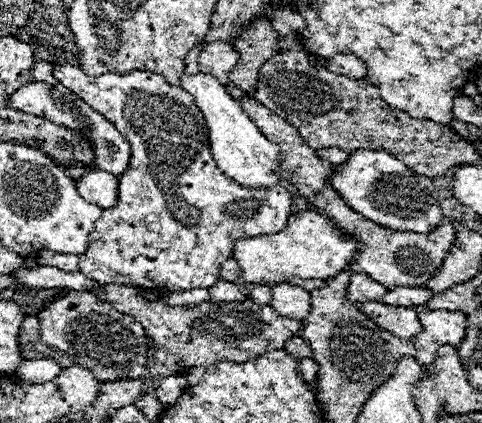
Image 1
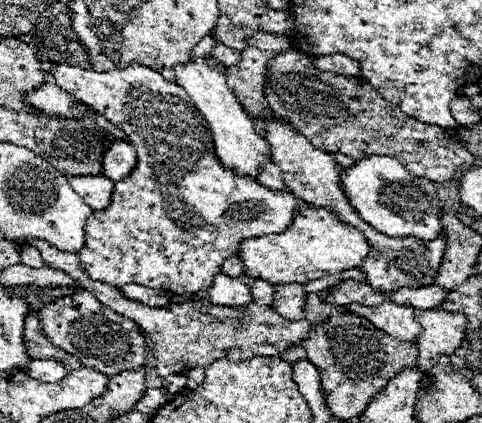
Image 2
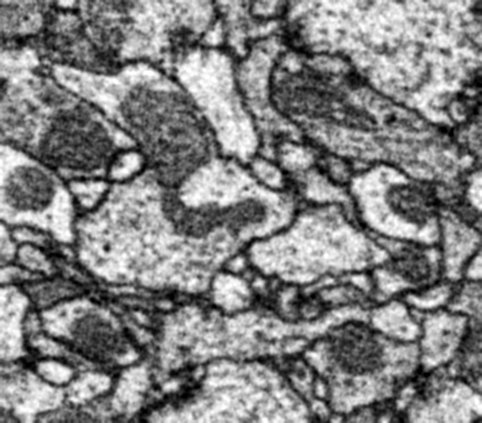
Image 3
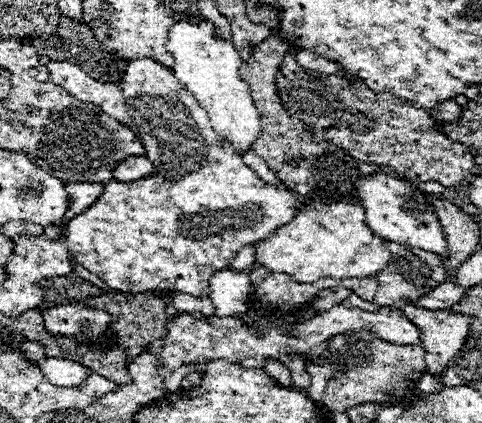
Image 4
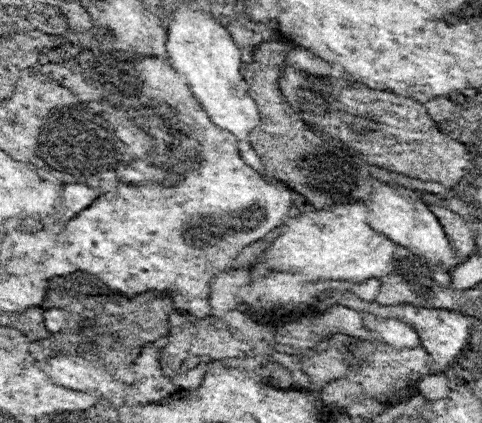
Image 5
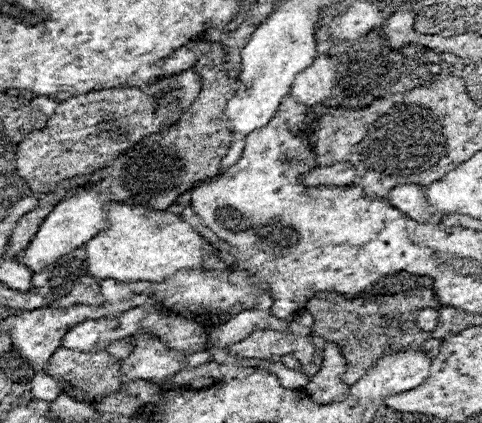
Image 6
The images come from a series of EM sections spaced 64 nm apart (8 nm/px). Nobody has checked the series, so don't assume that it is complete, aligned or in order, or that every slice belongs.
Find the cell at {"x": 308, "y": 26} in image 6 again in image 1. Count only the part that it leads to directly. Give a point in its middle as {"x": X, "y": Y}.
{"x": 240, "y": 148}

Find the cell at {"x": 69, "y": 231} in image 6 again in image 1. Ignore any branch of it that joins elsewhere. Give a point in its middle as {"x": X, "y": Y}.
{"x": 376, "y": 184}

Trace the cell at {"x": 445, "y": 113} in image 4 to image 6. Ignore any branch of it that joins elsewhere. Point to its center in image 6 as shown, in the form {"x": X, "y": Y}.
{"x": 48, "y": 106}

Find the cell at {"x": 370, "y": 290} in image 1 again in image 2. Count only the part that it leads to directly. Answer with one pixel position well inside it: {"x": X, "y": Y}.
{"x": 348, "y": 293}

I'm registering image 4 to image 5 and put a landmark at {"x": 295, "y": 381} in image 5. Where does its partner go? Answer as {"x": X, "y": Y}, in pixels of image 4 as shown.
{"x": 295, "y": 381}

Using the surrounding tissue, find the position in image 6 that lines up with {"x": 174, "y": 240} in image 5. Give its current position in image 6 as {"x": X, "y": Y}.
{"x": 307, "y": 240}

